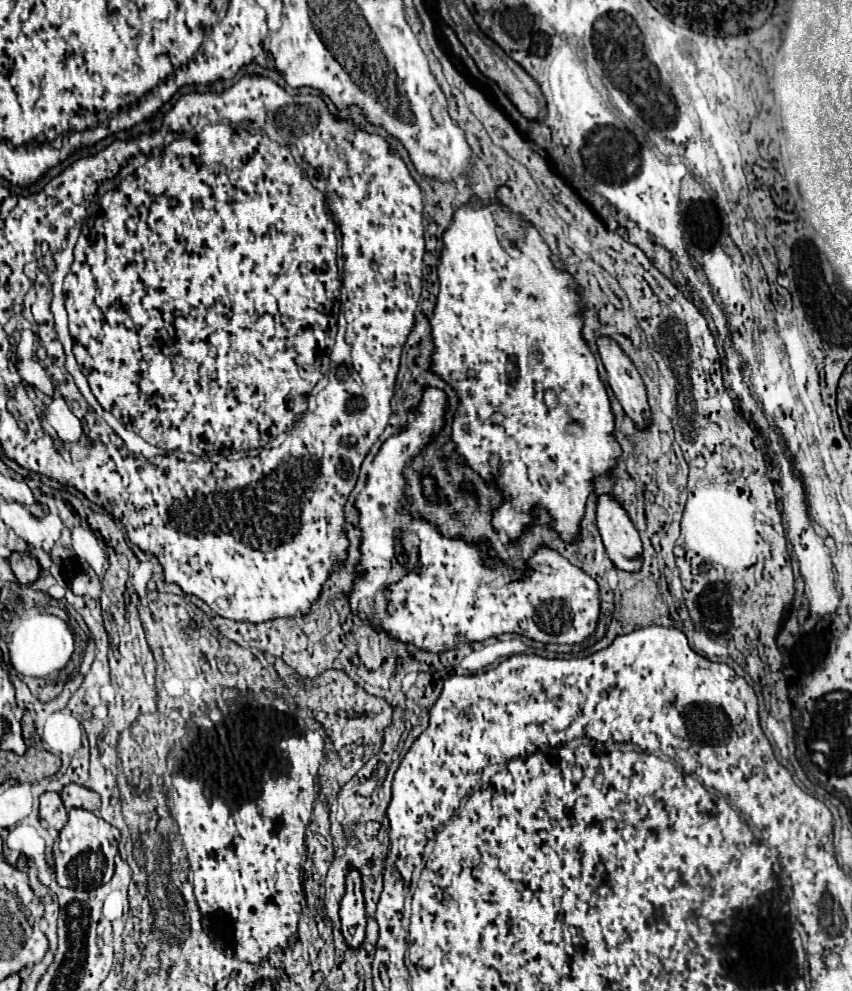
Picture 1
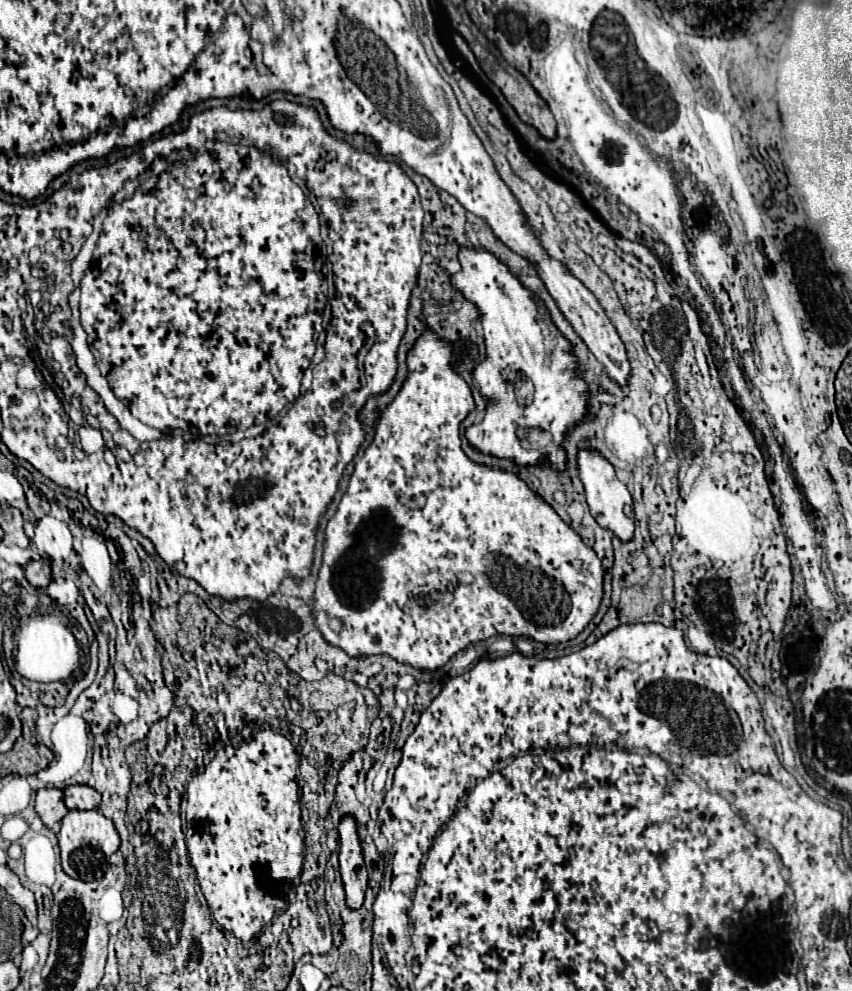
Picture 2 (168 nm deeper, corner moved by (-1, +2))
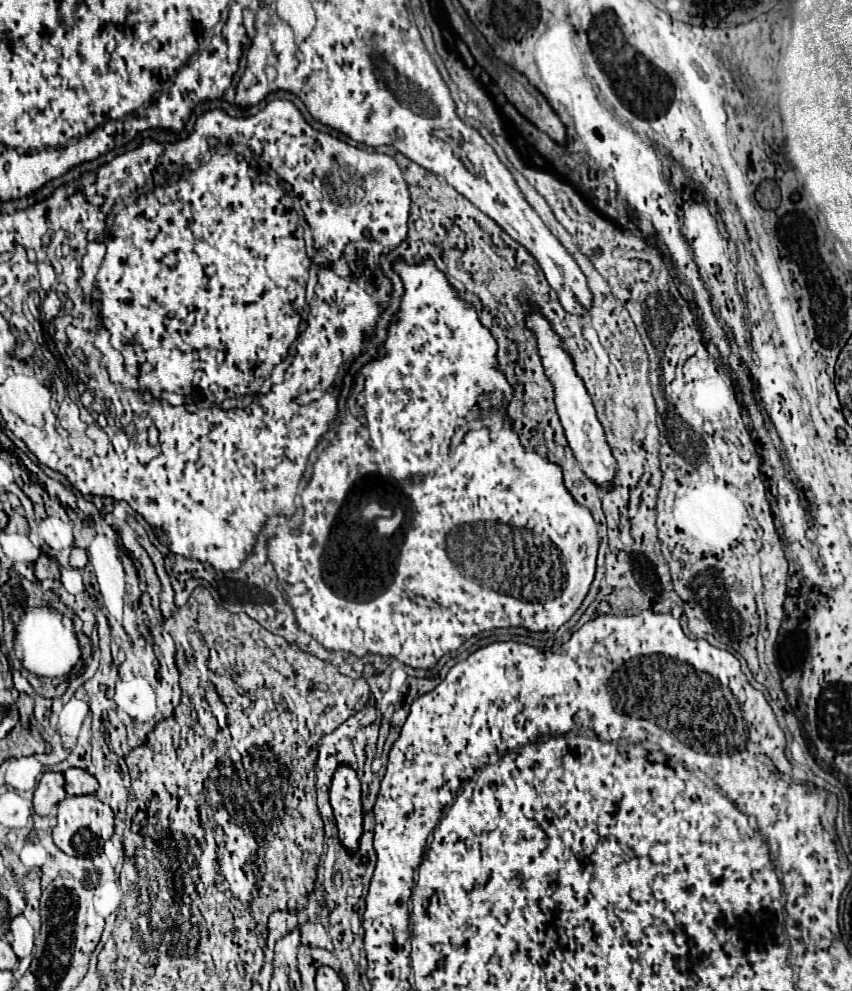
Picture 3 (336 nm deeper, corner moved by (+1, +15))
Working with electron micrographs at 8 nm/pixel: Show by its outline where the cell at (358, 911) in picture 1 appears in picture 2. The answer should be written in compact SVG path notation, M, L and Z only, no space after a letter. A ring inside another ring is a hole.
M342 816L338 824L338 852L340 852L340 874L346 888L346 902L350 908L360 908L364 892L368 888L368 874L362 858L360 838L354 816Z

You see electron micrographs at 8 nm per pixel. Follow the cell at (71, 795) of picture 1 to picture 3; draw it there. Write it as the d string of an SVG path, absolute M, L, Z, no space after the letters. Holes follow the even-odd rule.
M70 767L64 771L64 779L66 779L66 793L68 795L92 795L98 789L98 781L82 769Z

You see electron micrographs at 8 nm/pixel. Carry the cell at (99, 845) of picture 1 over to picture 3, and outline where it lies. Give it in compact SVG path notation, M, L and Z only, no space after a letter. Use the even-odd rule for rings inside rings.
M94 795L66 797L64 801L58 803L58 823L54 827L54 843L62 853L72 857L94 859L112 835L114 835L114 813Z

